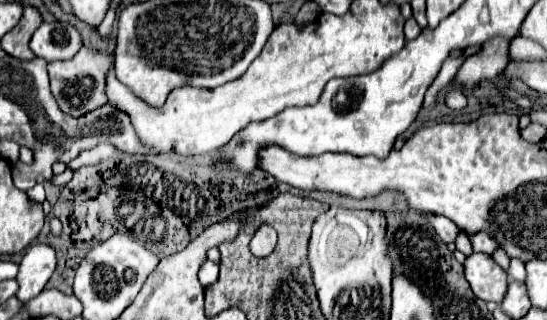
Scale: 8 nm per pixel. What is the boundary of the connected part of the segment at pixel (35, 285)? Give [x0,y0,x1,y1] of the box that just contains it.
[16,243,56,303]

